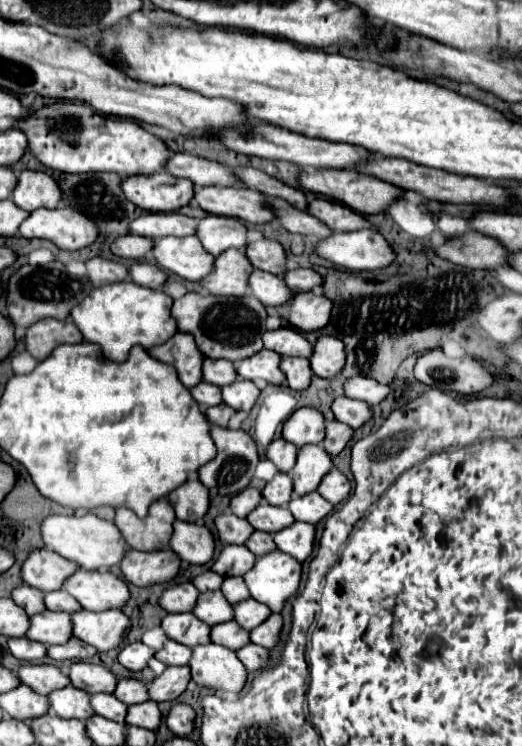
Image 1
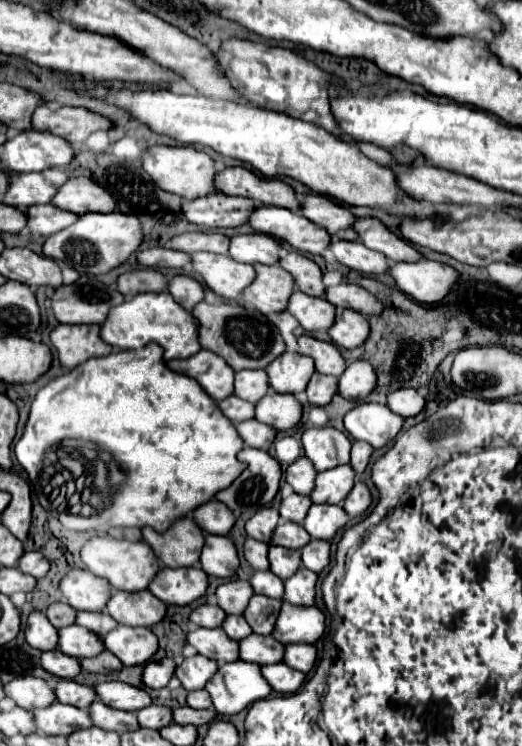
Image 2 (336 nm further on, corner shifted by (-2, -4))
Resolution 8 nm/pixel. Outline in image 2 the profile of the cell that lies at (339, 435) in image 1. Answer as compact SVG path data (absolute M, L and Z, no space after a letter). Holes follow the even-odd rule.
M354 441L352 443L352 461L350 461L350 465L352 465L352 469L360 475L364 469L366 469L366 465L368 465L368 461L370 461L370 457L372 457L372 447L370 447L370 443L366 443L366 441Z

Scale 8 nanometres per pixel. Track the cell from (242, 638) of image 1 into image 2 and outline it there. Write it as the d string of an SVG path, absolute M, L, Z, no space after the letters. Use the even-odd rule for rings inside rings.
M252 633L240 641L240 659L258 665L270 665L284 659L284 649L286 647L280 641L276 641L272 635L264 637Z

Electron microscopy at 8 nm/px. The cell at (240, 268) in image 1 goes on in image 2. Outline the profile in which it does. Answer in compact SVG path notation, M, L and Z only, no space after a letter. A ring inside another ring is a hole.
M254 265L254 269L256 279L242 293L244 303L256 307L262 315L286 311L294 291L294 277L280 265Z

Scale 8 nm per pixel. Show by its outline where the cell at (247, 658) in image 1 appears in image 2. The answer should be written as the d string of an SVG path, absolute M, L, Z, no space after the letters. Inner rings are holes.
M286 663L264 665L262 675L276 693L296 693L304 681L304 675L300 671L290 669Z

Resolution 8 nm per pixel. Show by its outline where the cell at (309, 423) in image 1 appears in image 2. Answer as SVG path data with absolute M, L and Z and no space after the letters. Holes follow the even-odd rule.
M312 427L302 435L306 457L314 463L316 471L326 471L350 461L350 439L334 427Z

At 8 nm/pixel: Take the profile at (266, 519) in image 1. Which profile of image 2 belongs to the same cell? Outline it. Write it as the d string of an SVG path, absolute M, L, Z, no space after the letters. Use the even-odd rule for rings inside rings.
M280 521L280 525L272 535L270 545L282 545L286 549L302 549L308 541L310 541L310 535L304 531L302 525Z

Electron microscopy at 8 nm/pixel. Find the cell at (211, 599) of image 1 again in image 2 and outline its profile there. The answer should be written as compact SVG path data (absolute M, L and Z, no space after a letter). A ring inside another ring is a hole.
M228 615L226 621L224 621L224 625L222 625L222 629L234 641L242 641L244 637L248 637L252 633L252 629L246 623L246 619L244 617L238 617L238 615Z

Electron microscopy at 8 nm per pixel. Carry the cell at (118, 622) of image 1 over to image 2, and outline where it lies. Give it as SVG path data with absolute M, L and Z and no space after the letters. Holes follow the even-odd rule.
M118 625L104 637L104 645L124 665L144 665L158 651L158 637L148 627Z

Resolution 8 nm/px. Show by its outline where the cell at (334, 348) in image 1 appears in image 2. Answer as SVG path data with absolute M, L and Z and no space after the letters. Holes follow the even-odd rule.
M354 361L346 367L338 383L338 393L348 401L364 401L376 389L374 367L366 361Z

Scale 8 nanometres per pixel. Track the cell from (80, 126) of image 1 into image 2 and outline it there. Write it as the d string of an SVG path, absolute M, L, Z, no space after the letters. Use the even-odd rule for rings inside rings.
M152 147L152 153L146 151L142 159L144 159L144 169L150 173L150 177L154 177L154 181L168 193L176 193L190 201L196 197L206 197L206 193L208 195L216 193L214 177L218 169L210 155L194 147Z

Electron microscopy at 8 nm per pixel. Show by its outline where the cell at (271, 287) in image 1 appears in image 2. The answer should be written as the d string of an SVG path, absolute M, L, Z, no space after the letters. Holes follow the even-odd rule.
M294 291L288 303L288 311L300 321L308 333L328 331L336 319L336 307L328 299L318 299Z

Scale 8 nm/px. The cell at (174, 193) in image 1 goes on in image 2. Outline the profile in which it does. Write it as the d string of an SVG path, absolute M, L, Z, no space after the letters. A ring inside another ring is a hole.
M214 193L208 197L198 197L182 205L182 215L196 225L206 225L208 229L234 229L248 223L254 211L254 201L242 197L230 197L224 193Z

